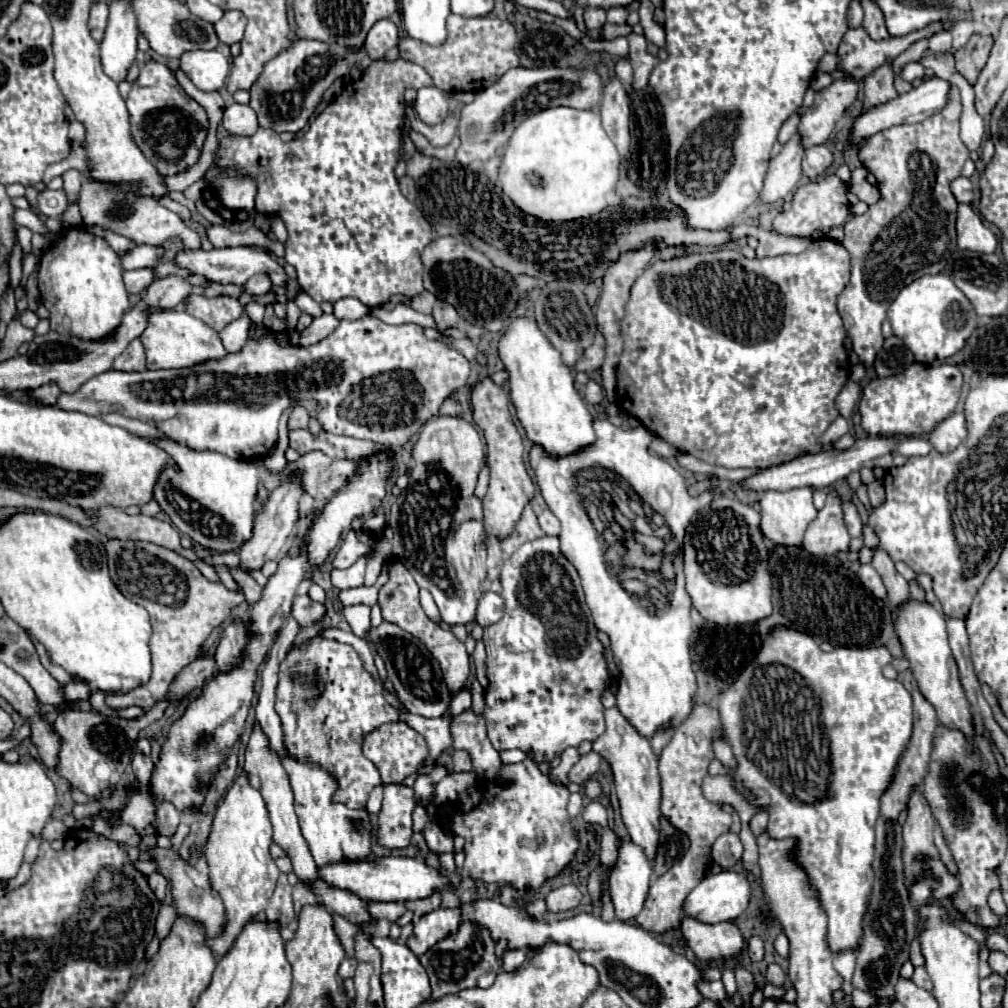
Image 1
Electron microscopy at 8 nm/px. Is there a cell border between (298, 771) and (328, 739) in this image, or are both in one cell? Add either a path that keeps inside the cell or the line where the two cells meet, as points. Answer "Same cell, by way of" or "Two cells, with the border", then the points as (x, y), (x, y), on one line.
Two cells, with the border (286, 750), (297, 759), (321, 764), (326, 770), (335, 775), (339, 786), (333, 801), (345, 804), (351, 809), (365, 809)

